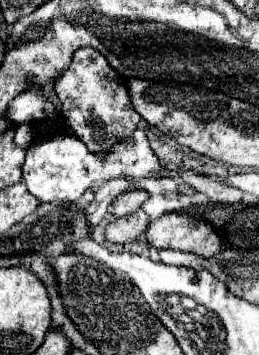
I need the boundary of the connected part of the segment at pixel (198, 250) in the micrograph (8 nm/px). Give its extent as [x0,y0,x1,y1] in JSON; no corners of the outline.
[144,212,222,258]

